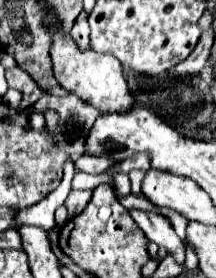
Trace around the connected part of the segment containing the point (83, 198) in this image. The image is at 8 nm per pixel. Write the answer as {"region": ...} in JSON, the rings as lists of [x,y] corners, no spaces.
{"region":[[[74,190],[74,192],[70,192],[70,196],[66,200],[66,208],[70,210],[70,216],[74,216],[76,210],[84,210],[86,204],[90,202],[90,198],[92,198],[92,190],[82,190],[82,192]]]}

